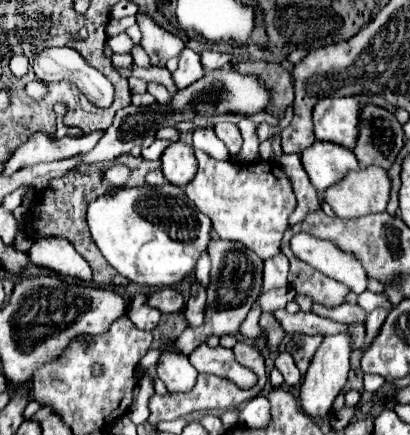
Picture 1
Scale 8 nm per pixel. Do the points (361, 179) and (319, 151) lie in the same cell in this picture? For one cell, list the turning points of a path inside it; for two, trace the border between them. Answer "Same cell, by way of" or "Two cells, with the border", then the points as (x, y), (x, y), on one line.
Two cells, with the border (320, 194), (326, 188), (341, 180), (346, 172), (356, 171), (361, 167)

